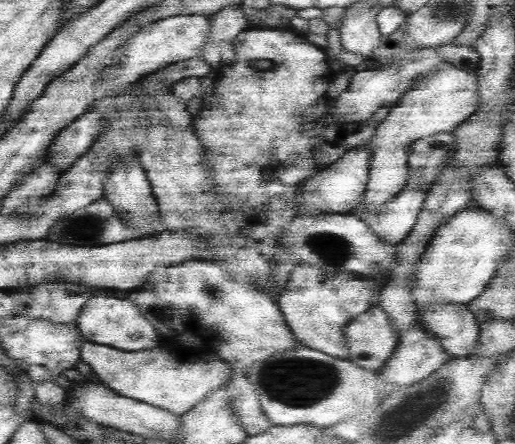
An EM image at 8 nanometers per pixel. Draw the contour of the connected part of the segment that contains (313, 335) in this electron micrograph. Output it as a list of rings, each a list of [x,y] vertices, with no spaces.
[[[297,266],[295,272],[291,274],[289,288],[279,298],[277,304],[281,306],[281,312],[285,314],[285,320],[301,346],[325,352],[339,360],[349,360],[351,352],[345,328],[357,316],[371,310],[371,298],[373,298],[371,288],[367,284],[365,288],[361,286],[363,286],[361,280],[349,280],[349,274],[345,272],[327,276],[313,266]]]

